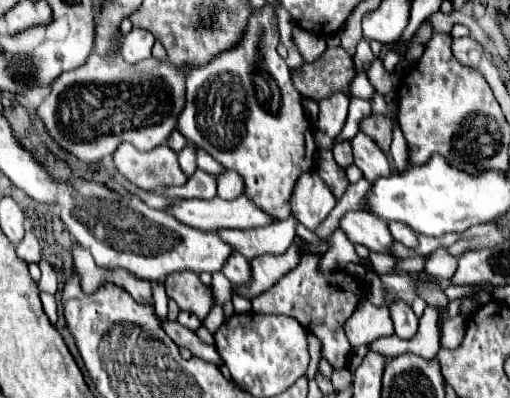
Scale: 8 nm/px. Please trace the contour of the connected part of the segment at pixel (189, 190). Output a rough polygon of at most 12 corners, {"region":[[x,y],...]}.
{"region":[[196,170],[184,186],[166,188],[168,198],[216,196],[216,176]]}

